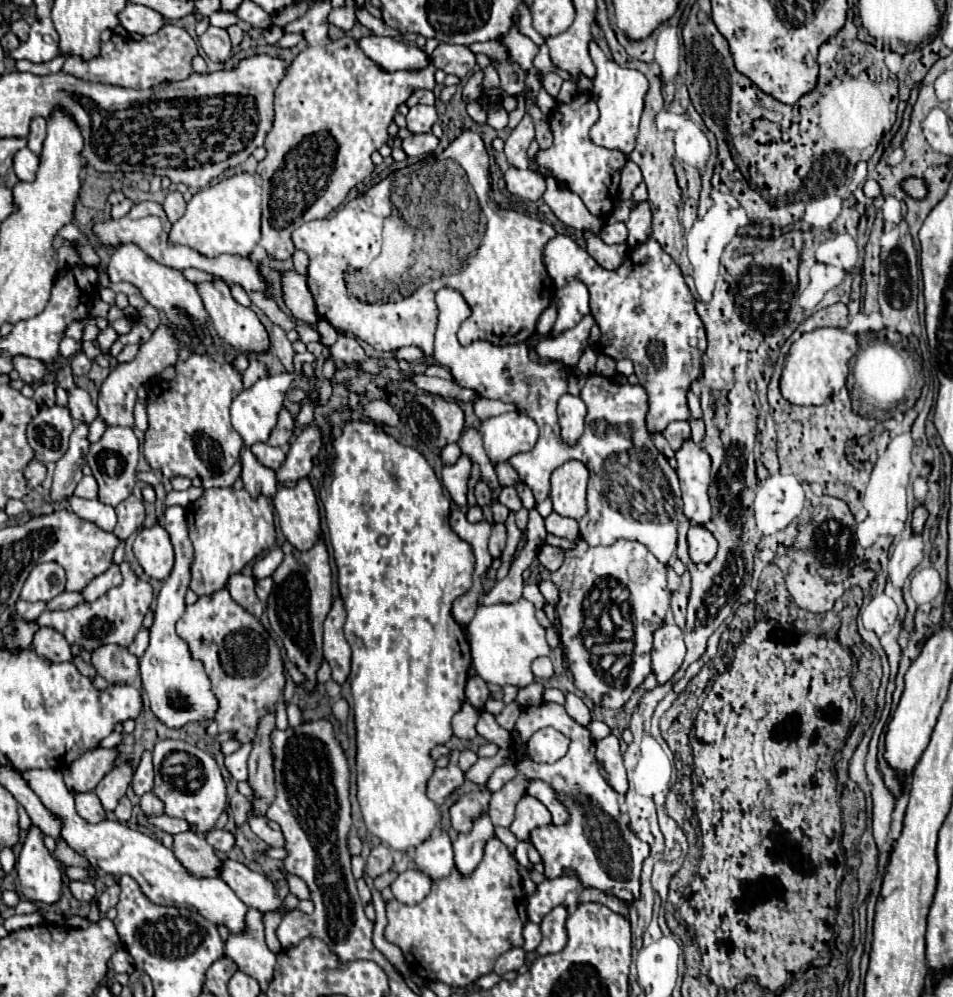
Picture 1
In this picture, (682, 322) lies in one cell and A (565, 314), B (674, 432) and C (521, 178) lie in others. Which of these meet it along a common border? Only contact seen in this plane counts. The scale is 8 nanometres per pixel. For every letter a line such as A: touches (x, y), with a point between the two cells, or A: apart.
A: touches (583, 285)
B: touches (674, 421)
C: apart

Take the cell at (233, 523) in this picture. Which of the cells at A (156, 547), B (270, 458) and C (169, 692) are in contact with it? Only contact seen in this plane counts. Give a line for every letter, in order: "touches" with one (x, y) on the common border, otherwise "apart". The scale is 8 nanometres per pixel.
A: apart
B: apart
C: touches (192, 547)

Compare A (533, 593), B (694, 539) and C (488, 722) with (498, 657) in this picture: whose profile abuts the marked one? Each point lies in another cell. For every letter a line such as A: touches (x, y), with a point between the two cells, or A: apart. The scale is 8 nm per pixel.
A: touches (530, 601)
B: apart
C: apart

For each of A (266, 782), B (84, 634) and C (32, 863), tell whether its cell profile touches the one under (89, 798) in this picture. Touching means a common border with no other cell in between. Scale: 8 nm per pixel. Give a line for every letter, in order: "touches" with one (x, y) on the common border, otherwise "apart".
A: apart
B: apart
C: apart

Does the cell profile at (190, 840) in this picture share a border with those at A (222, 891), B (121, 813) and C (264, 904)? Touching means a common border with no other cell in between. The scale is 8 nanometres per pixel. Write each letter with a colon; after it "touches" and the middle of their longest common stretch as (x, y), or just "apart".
A: touches (188, 870)
B: apart
C: touches (221, 866)

